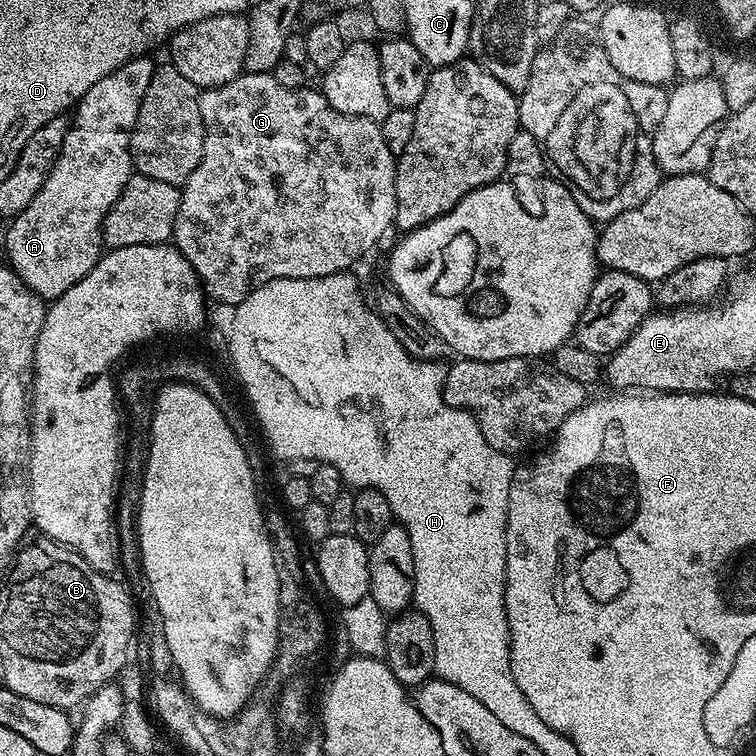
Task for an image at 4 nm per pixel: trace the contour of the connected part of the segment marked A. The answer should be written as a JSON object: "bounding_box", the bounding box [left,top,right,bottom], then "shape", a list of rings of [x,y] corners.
{"bounding_box":[4,55,154,302],"shape":[[[142,55],[128,60],[122,66],[118,66],[118,70],[106,74],[102,82],[94,82],[94,86],[86,90],[83,98],[76,101],[70,116],[68,133],[64,135],[60,147],[59,162],[53,163],[48,169],[44,184],[26,211],[9,223],[12,225],[4,236],[4,248],[8,251],[7,263],[21,283],[45,302],[51,302],[66,290],[70,290],[70,286],[78,283],[102,255],[104,237],[101,232],[104,220],[134,172],[132,132],[136,129],[138,110],[142,106],[146,86],[150,86],[150,78],[154,71],[154,64],[148,59],[147,55]]]}

